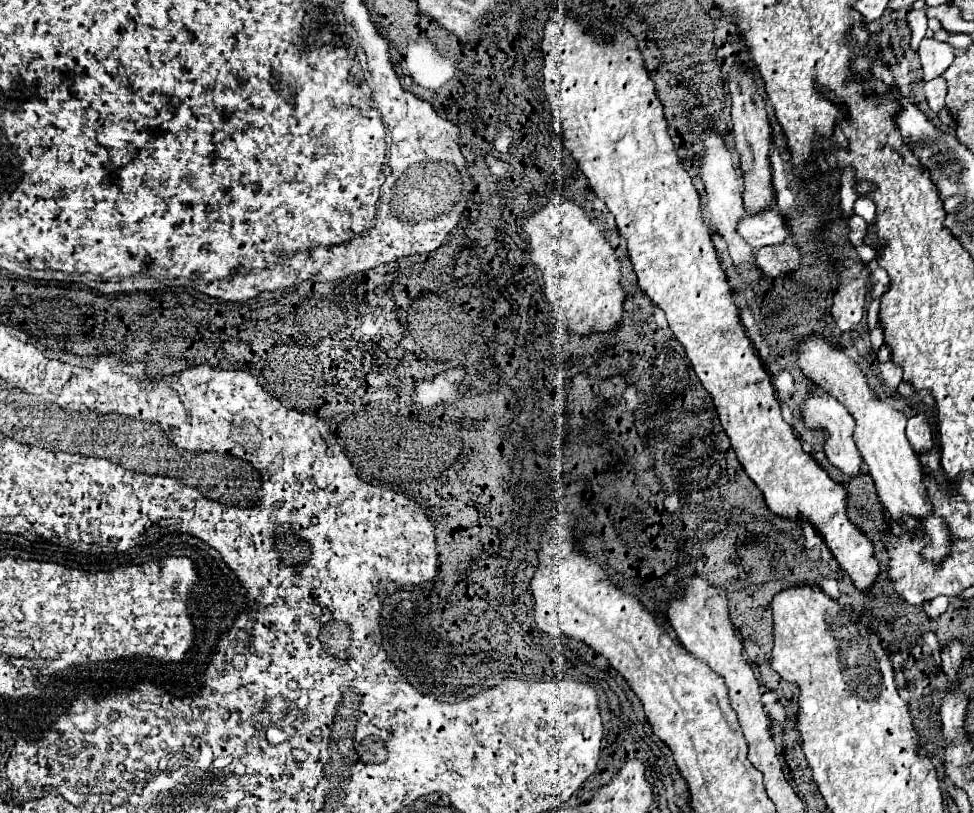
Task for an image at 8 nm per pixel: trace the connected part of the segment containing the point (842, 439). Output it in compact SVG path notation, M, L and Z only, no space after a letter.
M812 386L812 390L808 392L808 396L804 398L804 404L802 404L802 420L804 420L804 426L808 430L822 432L824 452L826 452L826 458L830 460L830 464L834 464L836 468L840 468L848 476L860 472L862 458L860 458L860 452L858 452L858 448L854 444L854 438L852 438L854 420L848 414L848 410L844 408L842 402L838 402L834 396L826 394L820 386Z

